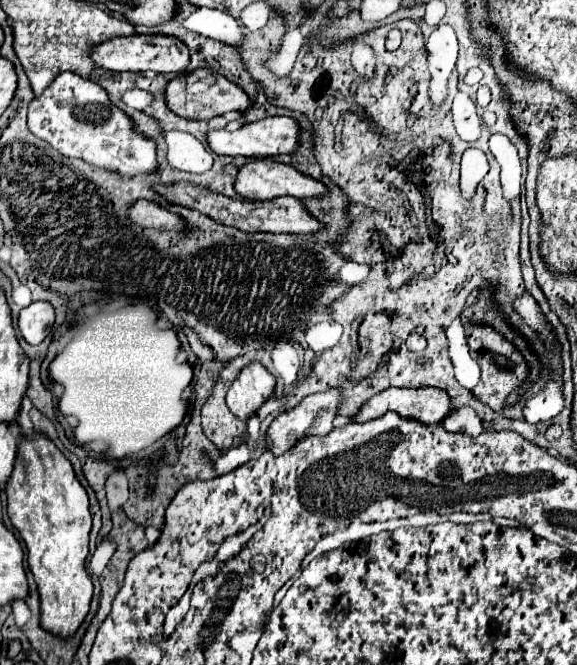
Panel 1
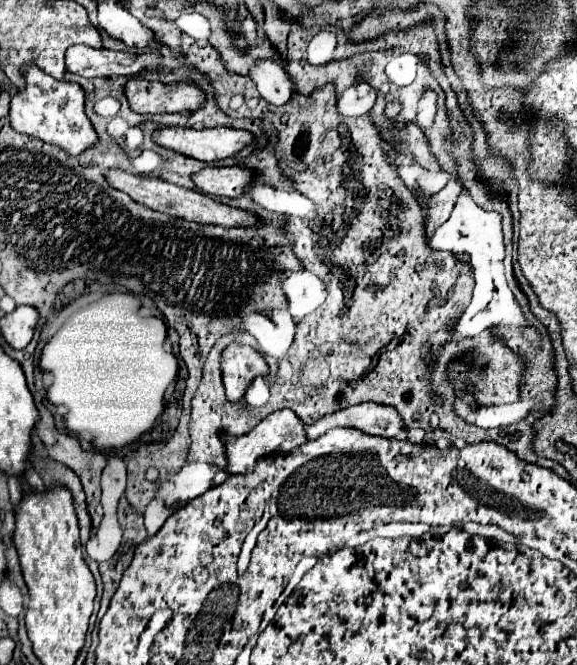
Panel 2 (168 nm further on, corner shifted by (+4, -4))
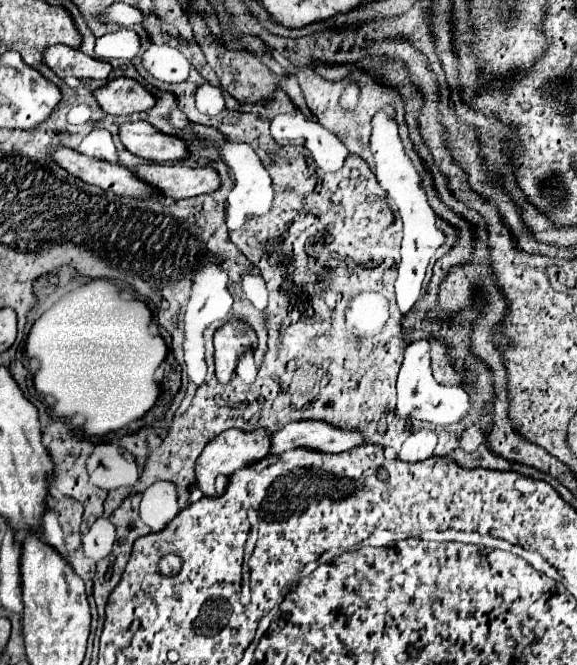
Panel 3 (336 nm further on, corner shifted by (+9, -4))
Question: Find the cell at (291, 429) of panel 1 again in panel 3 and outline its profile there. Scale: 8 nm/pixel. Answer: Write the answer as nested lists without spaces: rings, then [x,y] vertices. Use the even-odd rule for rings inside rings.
[[[228,429],[224,433],[220,433],[218,437],[214,437],[204,451],[200,453],[200,457],[196,459],[196,487],[202,491],[204,497],[214,497],[214,479],[218,475],[230,475],[236,469],[248,467],[250,463],[256,463],[260,459],[264,459],[270,451],[270,435],[266,431],[252,431],[252,433],[244,433],[240,429]]]

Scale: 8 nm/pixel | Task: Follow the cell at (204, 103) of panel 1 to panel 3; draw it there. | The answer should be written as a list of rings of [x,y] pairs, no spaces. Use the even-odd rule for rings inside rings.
[[[128,77],[108,81],[92,95],[96,97],[100,109],[110,115],[132,115],[138,111],[148,111],[156,103],[152,93],[148,93],[142,85],[138,85],[138,81]]]

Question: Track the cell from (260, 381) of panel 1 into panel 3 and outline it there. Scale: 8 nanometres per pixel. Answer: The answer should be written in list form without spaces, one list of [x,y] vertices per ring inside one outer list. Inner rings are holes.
[[[230,319],[214,333],[214,359],[216,359],[216,377],[220,383],[228,383],[236,371],[238,357],[256,347],[254,329],[242,319]]]

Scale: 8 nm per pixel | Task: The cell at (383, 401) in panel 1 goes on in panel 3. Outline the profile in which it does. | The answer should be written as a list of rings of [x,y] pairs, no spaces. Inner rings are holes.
[[[294,421],[270,435],[270,453],[280,455],[286,449],[310,447],[320,453],[342,453],[362,445],[362,435],[342,431],[324,421]]]

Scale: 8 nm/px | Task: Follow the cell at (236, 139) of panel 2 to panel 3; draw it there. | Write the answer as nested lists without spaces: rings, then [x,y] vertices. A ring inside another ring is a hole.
[[[146,121],[122,123],[118,127],[118,135],[122,145],[132,155],[138,155],[146,161],[164,163],[164,161],[182,161],[188,157],[186,143],[182,139],[164,135]]]

